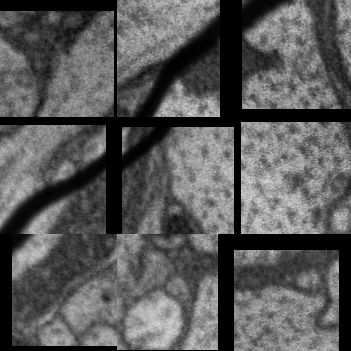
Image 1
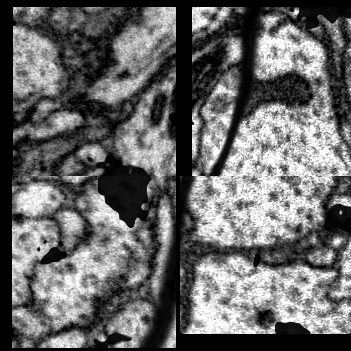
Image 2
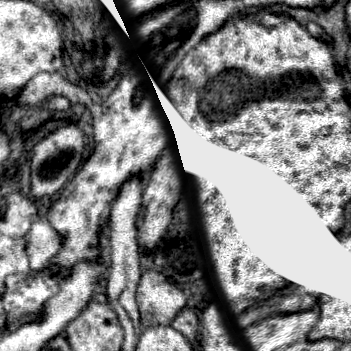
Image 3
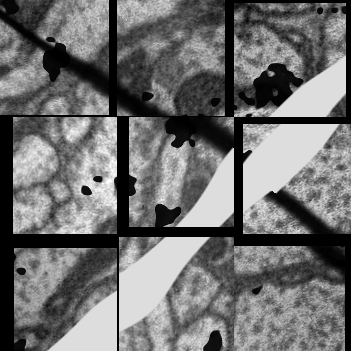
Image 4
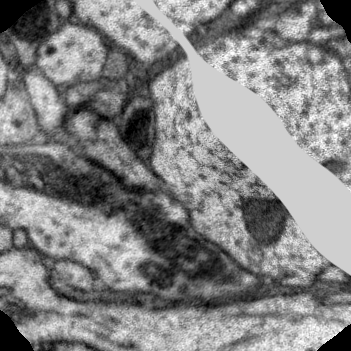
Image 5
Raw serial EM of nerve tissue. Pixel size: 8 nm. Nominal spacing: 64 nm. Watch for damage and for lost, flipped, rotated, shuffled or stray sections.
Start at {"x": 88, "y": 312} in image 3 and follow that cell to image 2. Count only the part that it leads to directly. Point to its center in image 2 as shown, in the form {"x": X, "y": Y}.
{"x": 135, "y": 332}

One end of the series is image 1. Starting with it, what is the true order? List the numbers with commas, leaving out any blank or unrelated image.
1, 5, 4, 2, 3

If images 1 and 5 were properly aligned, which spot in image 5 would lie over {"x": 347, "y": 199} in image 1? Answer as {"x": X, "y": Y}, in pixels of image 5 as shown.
{"x": 312, "y": 38}

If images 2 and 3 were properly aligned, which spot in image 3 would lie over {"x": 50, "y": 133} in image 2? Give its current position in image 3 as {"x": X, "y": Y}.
{"x": 42, "y": 114}

